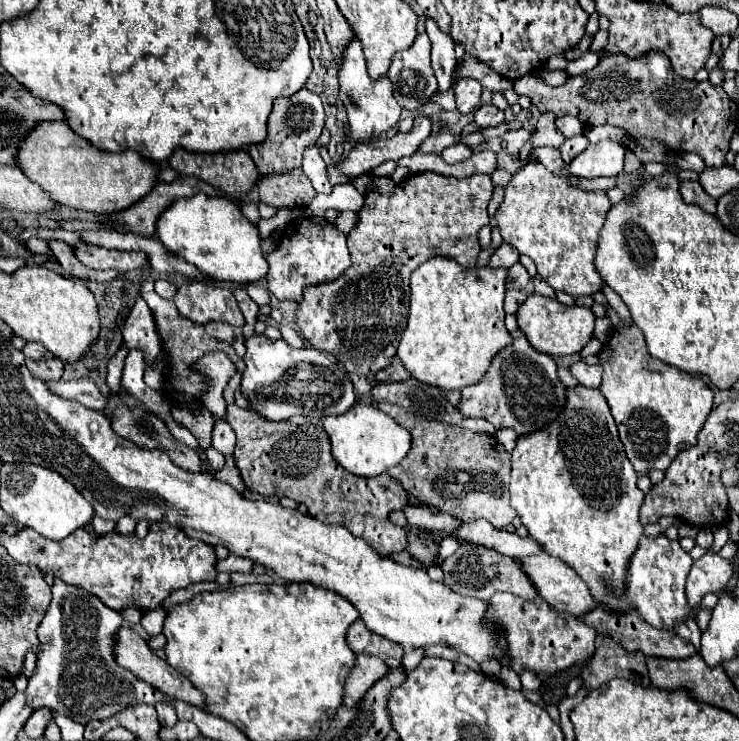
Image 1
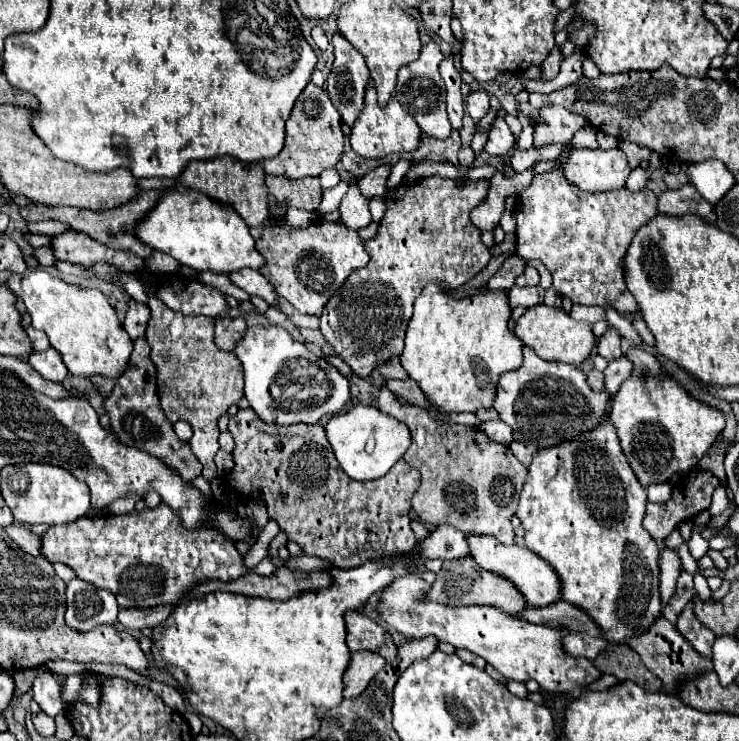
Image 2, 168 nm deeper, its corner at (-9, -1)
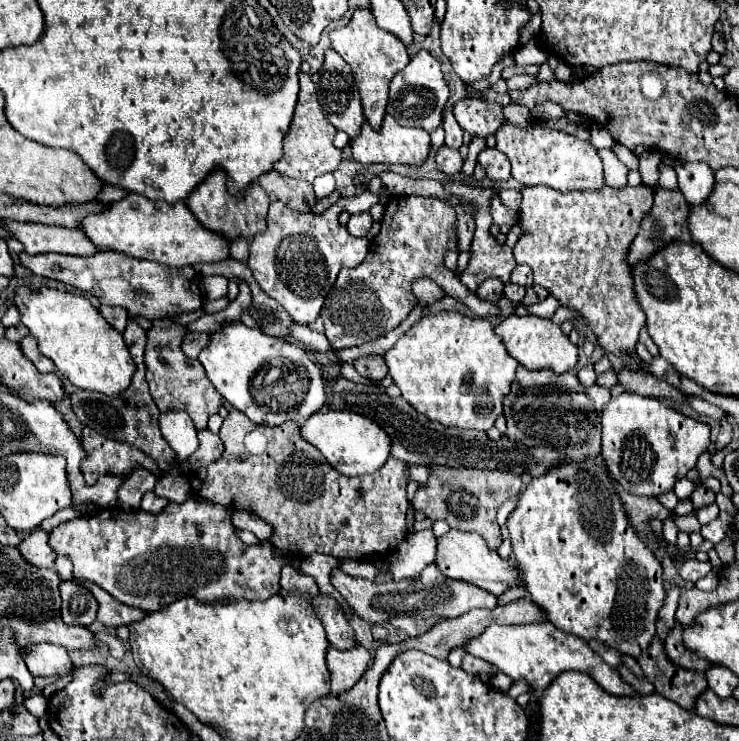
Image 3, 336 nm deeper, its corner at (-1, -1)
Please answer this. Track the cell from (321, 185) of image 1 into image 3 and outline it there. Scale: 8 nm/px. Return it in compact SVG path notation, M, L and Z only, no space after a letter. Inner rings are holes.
M324 174L324 176L316 178L312 184L314 184L316 196L318 198L324 198L324 196L328 196L334 190L334 176L332 174Z

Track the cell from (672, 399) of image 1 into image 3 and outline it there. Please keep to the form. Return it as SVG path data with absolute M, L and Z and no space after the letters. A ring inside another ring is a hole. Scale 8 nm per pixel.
M622 392L602 410L602 456L612 478L628 492L656 496L672 490L674 482L686 476L698 456L710 444L710 426L666 408L654 396Z

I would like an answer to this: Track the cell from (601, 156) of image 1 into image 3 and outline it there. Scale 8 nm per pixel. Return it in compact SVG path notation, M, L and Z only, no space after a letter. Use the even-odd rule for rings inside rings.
M508 124L498 130L496 148L508 156L514 180L524 186L546 184L560 192L594 192L606 184L596 148L590 142L576 140L558 130L548 130L536 124L528 124L524 128Z

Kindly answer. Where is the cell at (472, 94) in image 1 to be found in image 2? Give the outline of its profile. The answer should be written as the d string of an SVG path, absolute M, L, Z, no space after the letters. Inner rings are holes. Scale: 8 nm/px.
M476 90L466 98L466 110L472 116L472 120L478 124L490 110L490 96L484 90Z

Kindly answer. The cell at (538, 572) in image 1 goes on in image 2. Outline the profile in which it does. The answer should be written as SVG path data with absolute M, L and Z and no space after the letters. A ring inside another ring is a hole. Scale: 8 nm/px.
M468 536L468 548L470 548L470 556L476 560L478 566L482 566L482 570L508 578L508 582L512 582L516 586L516 590L520 590L520 594L524 596L528 606L548 606L562 598L560 580L556 574L552 574L552 566L548 562L540 560L540 556L536 556L532 550L520 548L516 544L504 546L504 544L496 542L496 538L492 538L492 536Z

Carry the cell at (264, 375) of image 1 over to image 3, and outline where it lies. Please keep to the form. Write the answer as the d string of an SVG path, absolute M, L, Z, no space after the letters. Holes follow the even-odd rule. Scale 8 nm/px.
M230 324L222 328L220 332L210 334L210 344L200 352L198 360L204 364L204 370L214 384L214 388L222 394L226 402L230 402L234 408L242 410L252 422L256 424L268 424L278 426L288 420L294 420L298 424L306 422L312 414L324 408L326 404L326 382L322 376L322 370L318 364L314 364L308 354L282 338L274 338L264 334L260 328L248 328L246 324Z

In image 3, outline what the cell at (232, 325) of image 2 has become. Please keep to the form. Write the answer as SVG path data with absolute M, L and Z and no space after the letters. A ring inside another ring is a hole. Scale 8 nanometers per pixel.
M200 332L200 334L186 334L186 338L184 338L184 346L182 346L182 350L186 352L186 356L190 356L190 358L196 358L204 348L206 348L206 344L210 342L210 334L206 334L206 332Z

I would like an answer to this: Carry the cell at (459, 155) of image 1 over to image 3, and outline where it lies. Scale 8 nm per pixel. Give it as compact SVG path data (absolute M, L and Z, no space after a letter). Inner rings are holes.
M448 146L438 148L436 166L438 166L440 172L444 172L448 176L454 176L454 174L458 174L462 170L462 164L464 164L464 160L462 160L462 156L460 156L458 150L452 150Z

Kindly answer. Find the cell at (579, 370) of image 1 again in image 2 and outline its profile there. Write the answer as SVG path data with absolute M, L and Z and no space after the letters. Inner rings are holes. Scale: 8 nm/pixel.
M626 356L612 360L608 364L608 368L604 370L604 376L606 376L606 390L610 394L616 394L616 390L622 386L622 382L632 376L632 362Z

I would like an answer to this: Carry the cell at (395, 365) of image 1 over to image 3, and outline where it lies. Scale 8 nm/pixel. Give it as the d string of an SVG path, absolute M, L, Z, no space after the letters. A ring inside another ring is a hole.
M368 354L368 356L362 356L354 362L354 368L358 370L360 376L366 376L374 382L380 382L386 374L388 374L388 366L386 366L386 360L384 356L380 354Z

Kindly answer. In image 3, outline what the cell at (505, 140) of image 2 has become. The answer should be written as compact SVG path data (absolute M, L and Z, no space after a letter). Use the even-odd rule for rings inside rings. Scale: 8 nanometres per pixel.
M484 148L478 154L478 162L486 168L486 174L494 184L506 182L510 178L510 162L508 162L506 154L502 154L500 150Z

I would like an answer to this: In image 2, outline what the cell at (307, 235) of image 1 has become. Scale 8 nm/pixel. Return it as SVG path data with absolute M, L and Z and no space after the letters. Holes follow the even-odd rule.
M316 220L308 228L288 230L282 224L262 230L262 238L256 240L256 250L264 256L266 264L260 274L274 286L274 290L288 300L300 314L320 316L326 302L342 286L352 270L364 268L370 262L370 254L364 248L356 230L350 230L344 222Z

